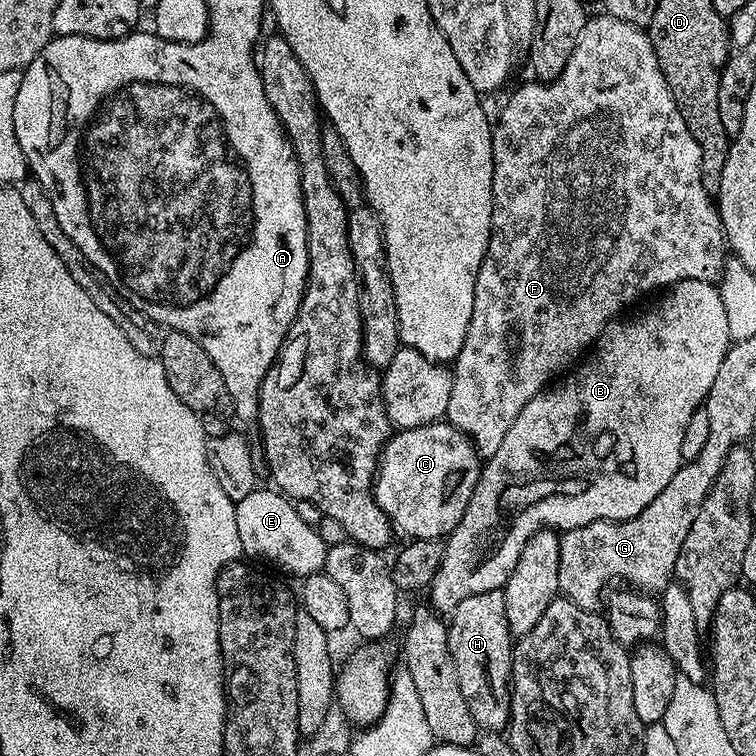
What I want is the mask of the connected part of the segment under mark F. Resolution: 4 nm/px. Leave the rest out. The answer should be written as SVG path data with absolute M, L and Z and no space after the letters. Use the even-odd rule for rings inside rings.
M607 14L593 15L584 23L582 34L578 38L578 46L574 46L574 54L570 54L570 62L566 62L566 70L562 70L562 74L556 80L547 82L531 82L532 84L524 84L521 88L516 88L512 92L512 97L504 104L504 109L500 112L500 117L494 120L492 130L492 233L488 239L488 243L484 249L484 261L482 266L476 269L476 285L474 286L474 310L468 316L468 329L466 330L466 338L460 345L460 353L454 357L454 375L452 378L452 390L450 394L450 406L448 407L447 423L453 424L459 432L463 432L465 436L471 440L477 452L481 457L487 458L494 454L494 450L498 450L498 446L502 446L502 438L506 438L506 430L510 430L510 426L514 423L514 418L518 418L518 410L522 410L522 406L526 406L526 402L530 402L530 398L534 398L543 392L545 388L553 383L552 376L559 377L561 374L567 373L595 345L600 332L607 326L608 321L619 317L627 304L632 304L639 298L640 292L652 292L655 288L659 290L667 290L673 284L682 282L683 280L701 280L702 282L719 281L720 275L724 272L724 262L726 259L726 237L724 235L724 224L720 220L719 207L710 197L710 189L704 184L704 175L702 174L702 150L698 150L698 142L694 142L694 134L690 134L690 130L686 126L686 118L682 118L682 114L676 105L674 94L670 90L670 86L666 82L666 78L662 74L662 70L658 66L658 54L654 54L654 46L650 42L647 31L640 28L637 24L630 22L622 22L618 18Z

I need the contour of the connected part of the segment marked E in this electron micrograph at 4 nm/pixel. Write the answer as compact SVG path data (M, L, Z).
M258 486L246 494L246 498L236 501L234 519L238 521L238 542L242 542L243 555L260 555L262 559L277 564L282 571L297 578L321 571L326 562L328 544L312 524L310 526L304 521L303 514L296 509L299 507L289 497L279 490L268 488Z

